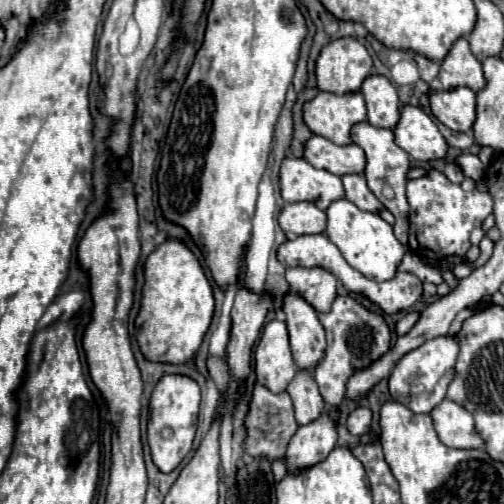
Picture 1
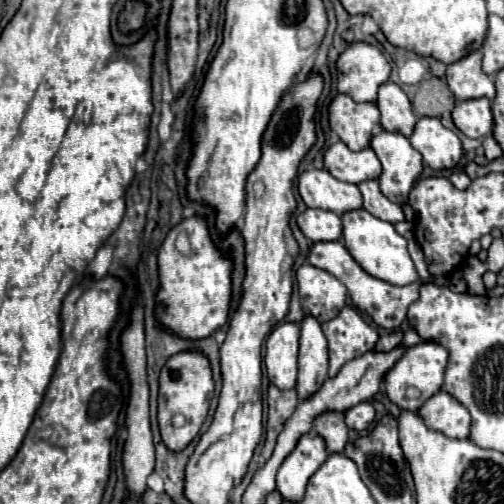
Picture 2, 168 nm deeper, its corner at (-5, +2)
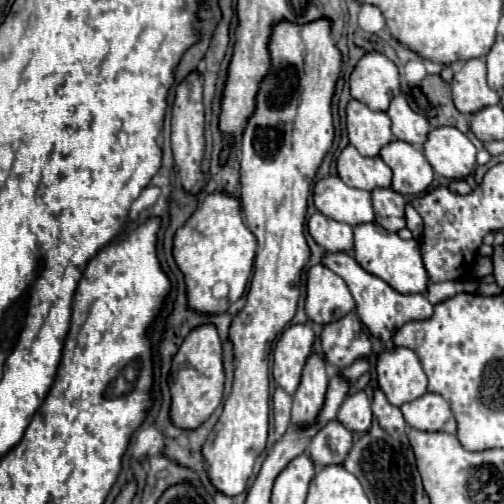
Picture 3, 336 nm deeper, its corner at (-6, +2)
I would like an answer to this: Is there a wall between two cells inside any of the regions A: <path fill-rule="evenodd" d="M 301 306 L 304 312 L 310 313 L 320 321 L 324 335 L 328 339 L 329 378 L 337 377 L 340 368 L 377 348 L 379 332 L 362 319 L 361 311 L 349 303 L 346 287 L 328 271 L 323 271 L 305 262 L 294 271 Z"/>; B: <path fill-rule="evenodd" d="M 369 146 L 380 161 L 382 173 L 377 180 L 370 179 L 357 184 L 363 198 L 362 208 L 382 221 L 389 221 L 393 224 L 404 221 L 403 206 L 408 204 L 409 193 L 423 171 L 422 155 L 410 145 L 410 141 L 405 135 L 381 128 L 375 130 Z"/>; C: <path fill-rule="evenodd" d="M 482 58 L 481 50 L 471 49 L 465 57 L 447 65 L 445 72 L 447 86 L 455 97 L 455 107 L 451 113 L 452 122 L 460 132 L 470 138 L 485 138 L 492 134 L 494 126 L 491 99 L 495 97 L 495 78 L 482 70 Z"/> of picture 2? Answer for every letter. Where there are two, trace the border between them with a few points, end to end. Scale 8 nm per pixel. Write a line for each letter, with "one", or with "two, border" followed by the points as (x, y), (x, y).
A: two, border (348, 303), (335, 316), (321, 324)
B: two, border (377, 179), (379, 190), (387, 198), (402, 206)
C: two, border (455, 100), (480, 96), (485, 96), (490, 100)

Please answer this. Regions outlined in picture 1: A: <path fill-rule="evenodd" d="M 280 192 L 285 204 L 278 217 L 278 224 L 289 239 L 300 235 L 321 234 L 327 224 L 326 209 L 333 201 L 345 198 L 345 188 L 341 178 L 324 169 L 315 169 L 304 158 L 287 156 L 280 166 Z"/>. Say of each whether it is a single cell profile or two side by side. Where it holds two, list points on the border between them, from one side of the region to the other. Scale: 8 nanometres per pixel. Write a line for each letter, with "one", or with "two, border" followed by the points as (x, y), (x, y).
A: two, border (285, 203), (305, 200), (312, 202), (325, 211)

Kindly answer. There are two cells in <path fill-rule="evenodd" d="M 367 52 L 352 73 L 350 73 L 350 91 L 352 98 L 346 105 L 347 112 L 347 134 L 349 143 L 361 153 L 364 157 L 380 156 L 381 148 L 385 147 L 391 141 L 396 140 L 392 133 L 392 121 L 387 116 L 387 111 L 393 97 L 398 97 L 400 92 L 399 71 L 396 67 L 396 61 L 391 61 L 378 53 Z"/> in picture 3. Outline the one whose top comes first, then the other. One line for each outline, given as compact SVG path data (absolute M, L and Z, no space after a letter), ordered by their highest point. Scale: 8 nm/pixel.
M378 51L367 52L350 73L350 94L371 111L387 112L392 98L401 94L400 75L395 59L389 61Z
M352 98L346 112L349 143L364 157L380 156L381 148L396 140L386 112L371 111L365 103Z

